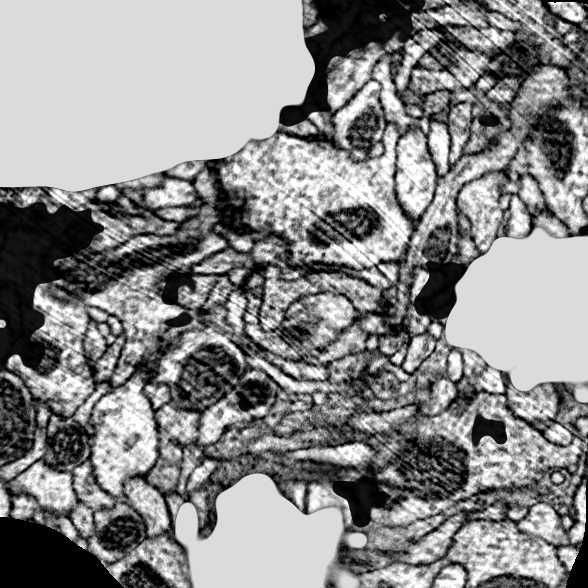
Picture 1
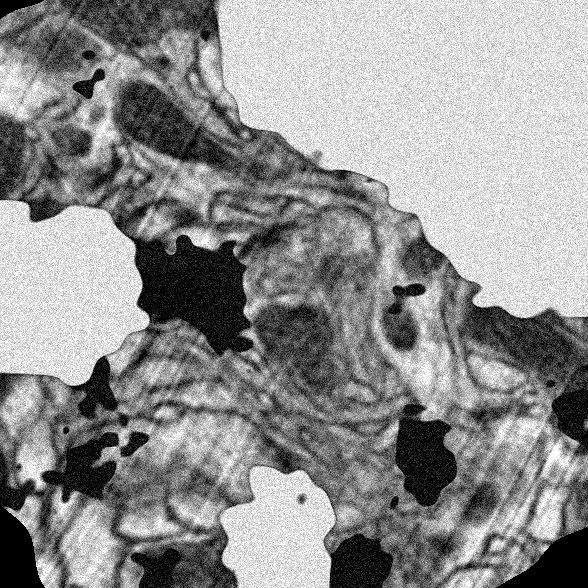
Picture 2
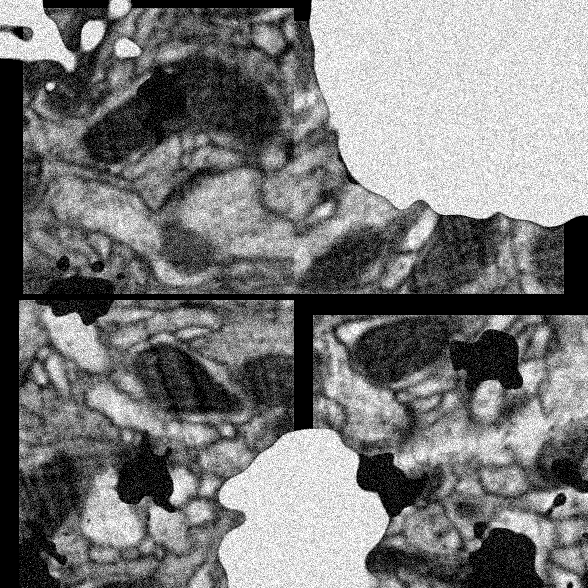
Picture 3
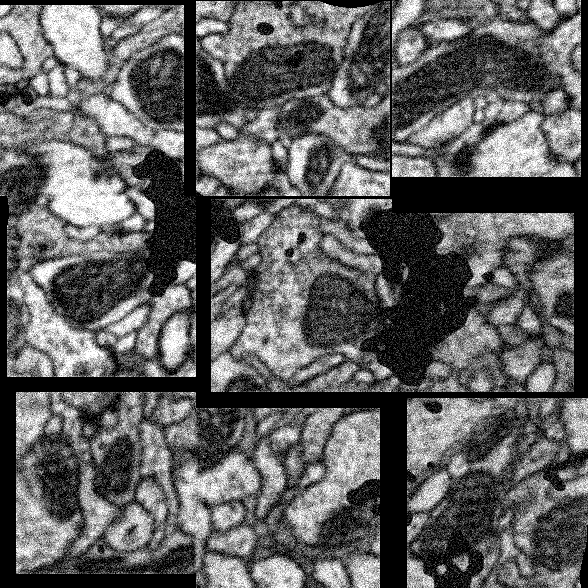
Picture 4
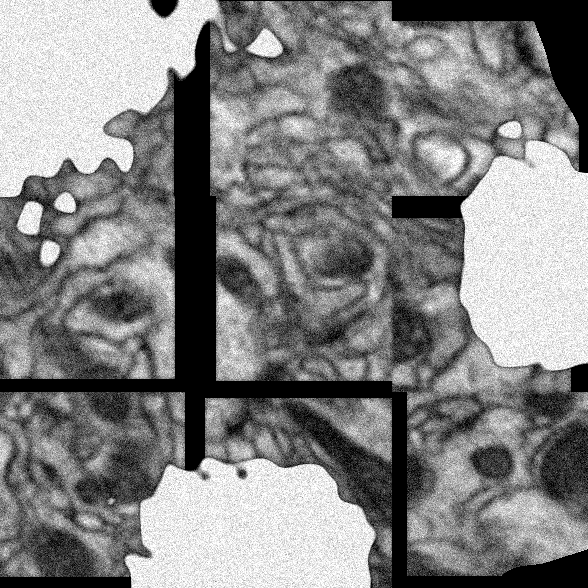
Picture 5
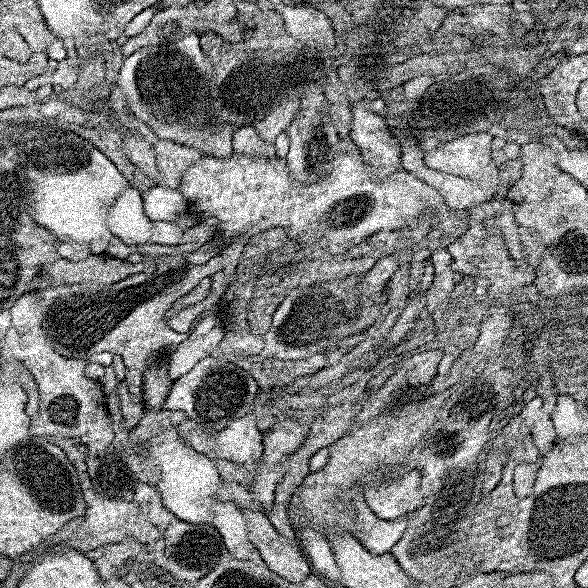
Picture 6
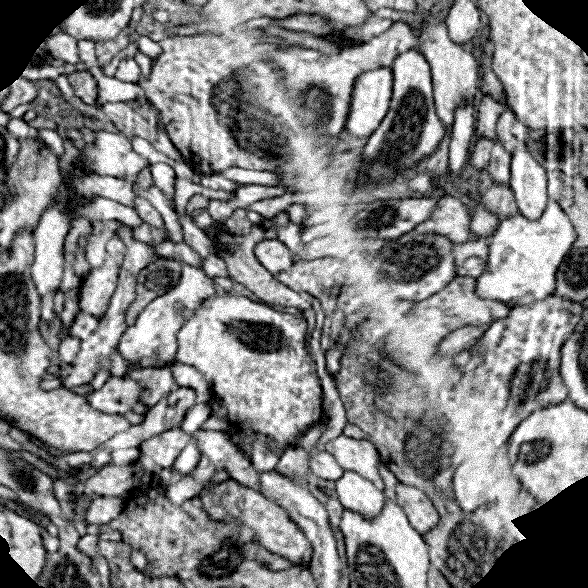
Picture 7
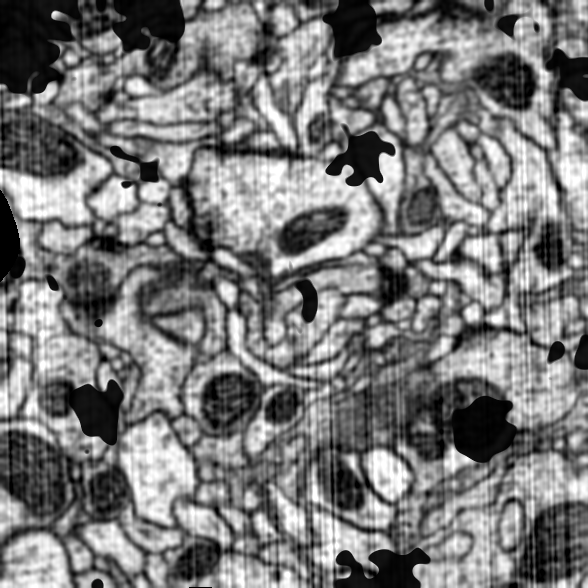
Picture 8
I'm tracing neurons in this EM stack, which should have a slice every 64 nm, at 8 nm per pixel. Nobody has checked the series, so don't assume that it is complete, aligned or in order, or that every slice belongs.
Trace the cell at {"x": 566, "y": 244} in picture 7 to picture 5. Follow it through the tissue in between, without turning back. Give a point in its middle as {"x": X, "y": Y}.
{"x": 488, "y": 370}

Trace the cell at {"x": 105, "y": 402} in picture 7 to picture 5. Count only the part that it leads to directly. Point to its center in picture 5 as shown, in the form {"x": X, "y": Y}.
{"x": 30, "y": 242}

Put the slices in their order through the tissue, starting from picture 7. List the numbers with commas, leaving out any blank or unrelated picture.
7, 8, 1, 5, 6, 2, 4, 3

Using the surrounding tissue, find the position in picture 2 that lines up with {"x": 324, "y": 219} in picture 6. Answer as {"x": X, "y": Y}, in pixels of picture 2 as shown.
{"x": 387, "y": 295}

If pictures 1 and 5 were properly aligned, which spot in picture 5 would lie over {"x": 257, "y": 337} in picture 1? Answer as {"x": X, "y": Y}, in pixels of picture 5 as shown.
{"x": 379, "y": 286}

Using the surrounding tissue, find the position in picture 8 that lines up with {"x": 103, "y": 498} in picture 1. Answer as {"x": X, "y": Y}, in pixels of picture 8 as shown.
{"x": 164, "y": 533}

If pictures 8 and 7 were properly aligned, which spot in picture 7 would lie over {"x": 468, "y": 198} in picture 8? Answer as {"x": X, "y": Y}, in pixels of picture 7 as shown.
{"x": 118, "y": 247}

